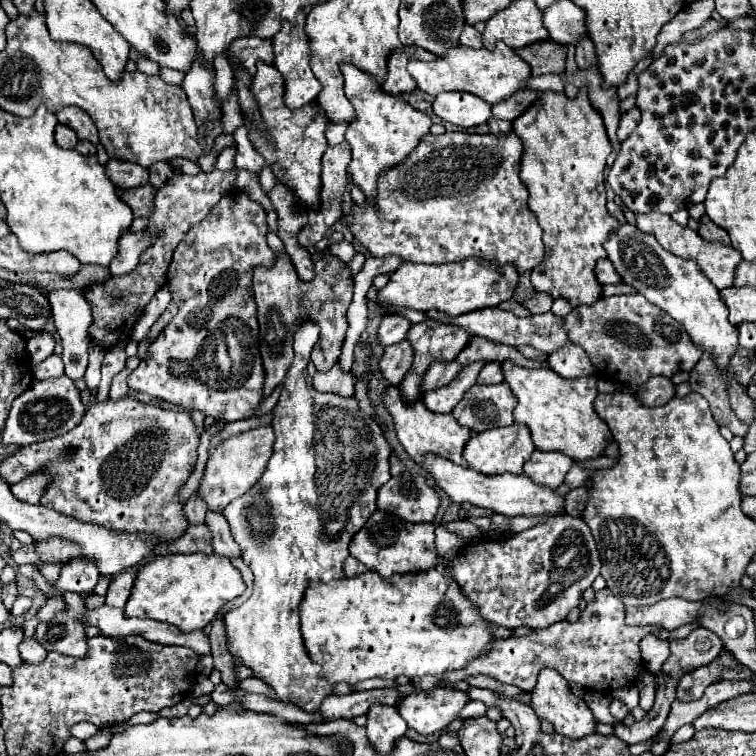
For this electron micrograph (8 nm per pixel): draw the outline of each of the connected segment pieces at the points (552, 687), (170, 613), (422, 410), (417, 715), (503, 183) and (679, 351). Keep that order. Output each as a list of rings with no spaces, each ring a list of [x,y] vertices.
[[[550,668],[542,670],[542,674],[538,674],[538,682],[536,682],[534,690],[530,692],[530,696],[532,696],[530,706],[536,712],[536,716],[540,720],[548,720],[558,734],[568,736],[568,738],[582,738],[582,736],[594,734],[596,720],[594,720],[590,708],[586,706],[586,702],[582,698],[572,694],[568,682],[556,670],[550,670]]]
[[[166,554],[138,568],[124,612],[126,616],[152,618],[174,624],[182,632],[192,632],[212,622],[222,604],[240,596],[244,590],[242,572],[234,568],[228,558],[216,554]]]
[[[388,386],[384,390],[382,402],[394,418],[394,430],[396,430],[400,444],[404,446],[406,454],[414,462],[420,462],[426,452],[432,452],[432,454],[442,456],[442,458],[446,458],[458,466],[466,466],[466,462],[462,458],[462,450],[470,438],[470,430],[466,430],[466,426],[460,426],[452,414],[434,414],[434,412],[426,410],[426,406],[420,398],[406,404],[406,400],[402,398],[402,394],[396,386]]]
[[[434,688],[428,692],[414,692],[398,704],[400,716],[408,728],[422,736],[434,736],[442,732],[458,712],[470,702],[468,692],[454,688]]]
[[[444,132],[440,136],[426,134],[400,166],[382,170],[376,184],[376,196],[362,206],[352,204],[350,208],[344,208],[342,220],[354,238],[378,258],[396,254],[404,262],[422,264],[482,258],[496,264],[514,264],[518,272],[532,270],[544,258],[544,242],[538,220],[528,208],[528,190],[518,176],[520,156],[522,142],[514,132],[500,136],[468,132]]]
[[[642,294],[598,298],[590,306],[578,306],[564,318],[564,326],[570,342],[586,350],[596,374],[618,384],[640,386],[658,374],[674,376],[680,370],[690,372],[702,356],[702,350],[690,342],[686,330]]]

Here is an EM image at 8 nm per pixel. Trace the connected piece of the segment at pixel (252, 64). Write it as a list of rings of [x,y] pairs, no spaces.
[[[246,36],[246,38],[234,40],[224,54],[226,54],[234,72],[236,72],[236,68],[242,68],[248,74],[256,72],[258,60],[272,64],[272,58],[274,58],[272,42],[256,38],[256,36]]]

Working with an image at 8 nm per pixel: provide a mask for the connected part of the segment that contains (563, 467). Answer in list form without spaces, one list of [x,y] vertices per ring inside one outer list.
[[[536,450],[524,464],[524,474],[538,486],[558,488],[564,482],[564,476],[572,468],[572,464],[574,460],[562,452]]]

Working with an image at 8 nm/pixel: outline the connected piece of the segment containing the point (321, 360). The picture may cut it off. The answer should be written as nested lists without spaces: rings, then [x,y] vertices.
[[[328,250],[324,252],[316,252],[312,254],[312,262],[314,262],[314,278],[310,282],[302,282],[290,262],[290,258],[282,252],[276,254],[276,262],[272,266],[256,266],[254,268],[254,296],[256,296],[256,304],[258,304],[258,324],[260,324],[260,354],[264,360],[264,368],[266,368],[266,386],[264,392],[266,396],[284,380],[286,374],[286,366],[282,364],[282,356],[290,356],[290,344],[292,344],[292,332],[304,322],[304,320],[314,320],[320,326],[320,338],[312,350],[312,362],[316,366],[318,372],[326,372],[330,370],[336,360],[340,358],[340,348],[346,336],[346,310],[350,306],[352,300],[352,290],[354,290],[354,276],[350,276],[350,270],[346,266],[346,262],[342,262],[338,256],[332,256]]]

